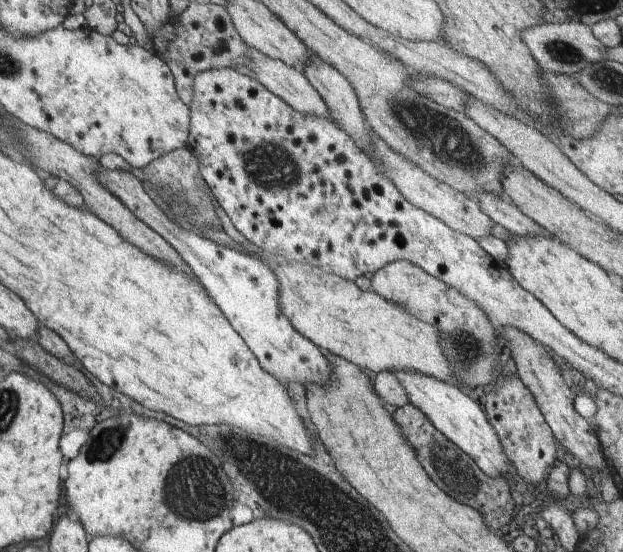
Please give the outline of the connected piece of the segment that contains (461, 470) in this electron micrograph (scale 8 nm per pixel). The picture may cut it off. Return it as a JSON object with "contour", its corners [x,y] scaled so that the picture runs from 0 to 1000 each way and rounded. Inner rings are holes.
{"contour":[[[660,730],[640,737],[631,750],[631,761],[644,775],[650,797],[669,819],[677,846],[687,855],[695,873],[726,904],[769,926],[788,964],[803,964],[811,949],[820,946],[823,931],[827,931],[827,913],[820,902],[820,884],[807,864],[788,866],[787,861],[778,859],[748,817],[719,795],[690,759]]]}

